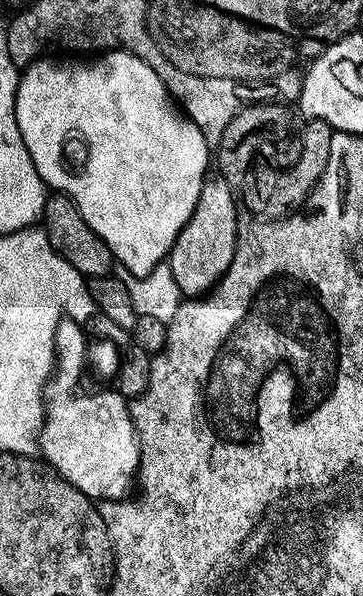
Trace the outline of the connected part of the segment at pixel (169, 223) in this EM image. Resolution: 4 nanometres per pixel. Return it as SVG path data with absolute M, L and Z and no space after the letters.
M108 51L98 56L92 63L50 63L50 58L40 57L29 64L19 76L17 96L17 118L21 137L25 141L25 149L29 149L29 157L33 157L33 165L44 183L52 192L68 195L81 209L81 217L89 221L89 229L109 245L119 267L129 269L137 277L145 277L145 273L153 273L157 264L164 262L170 256L171 247L181 229L189 221L193 209L201 202L199 195L203 191L203 178L207 175L207 159L209 163L209 144L197 129L197 125L183 114L174 99L165 89L161 77L141 61L141 57L131 55L128 51Z

